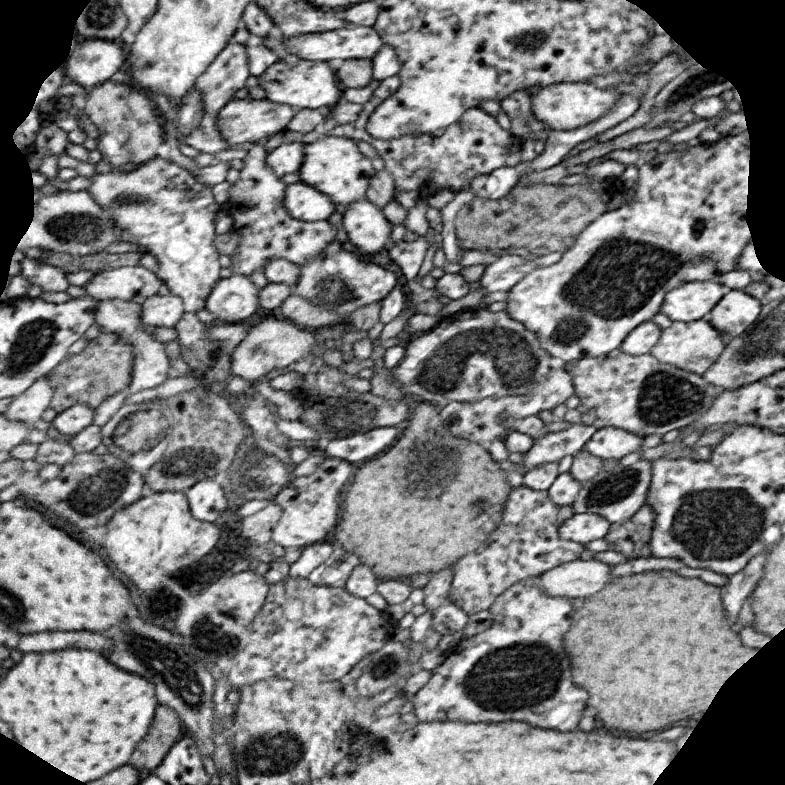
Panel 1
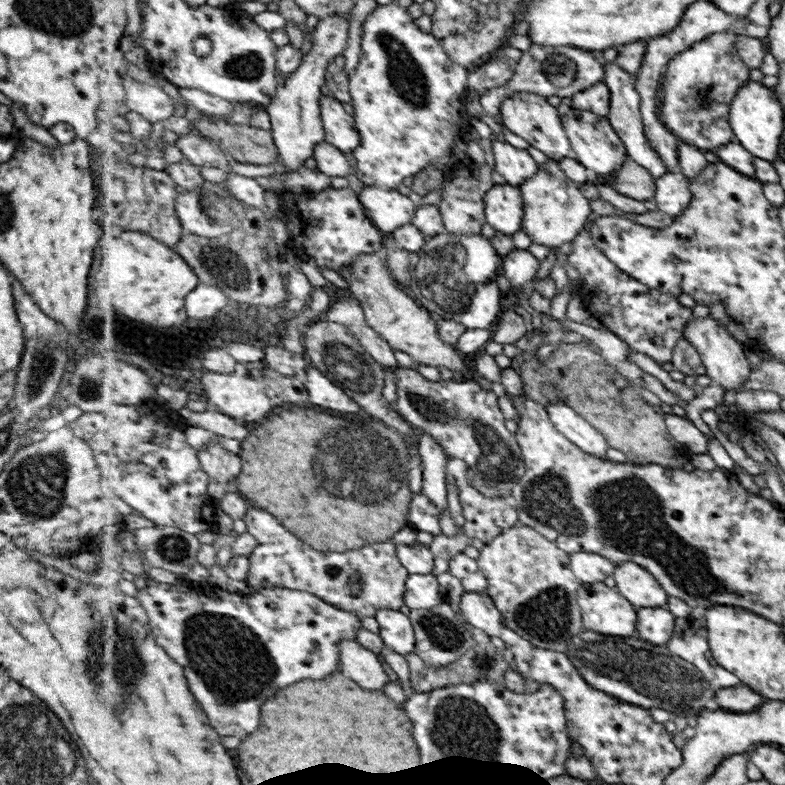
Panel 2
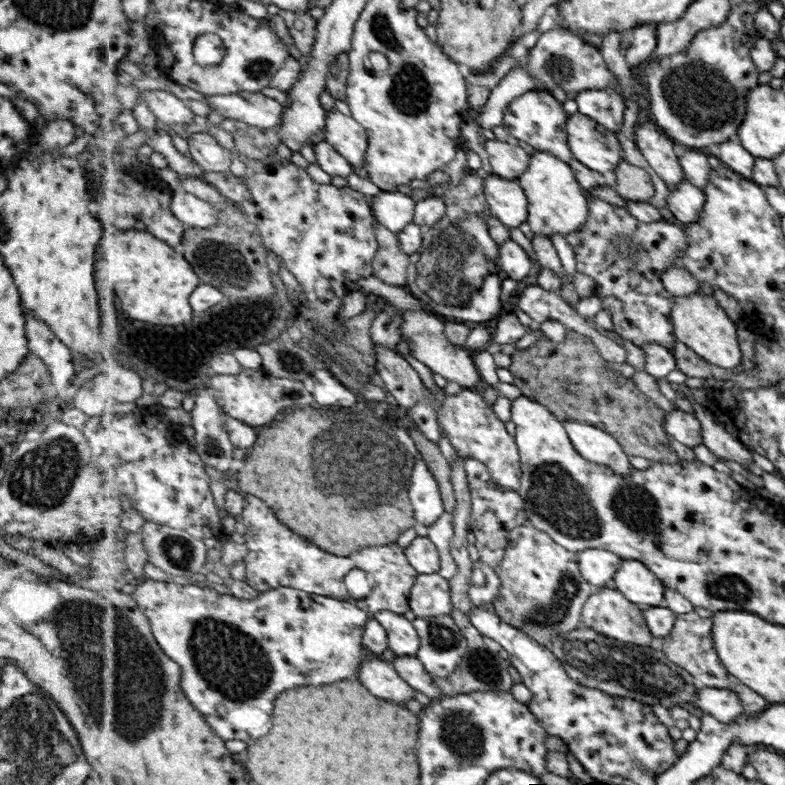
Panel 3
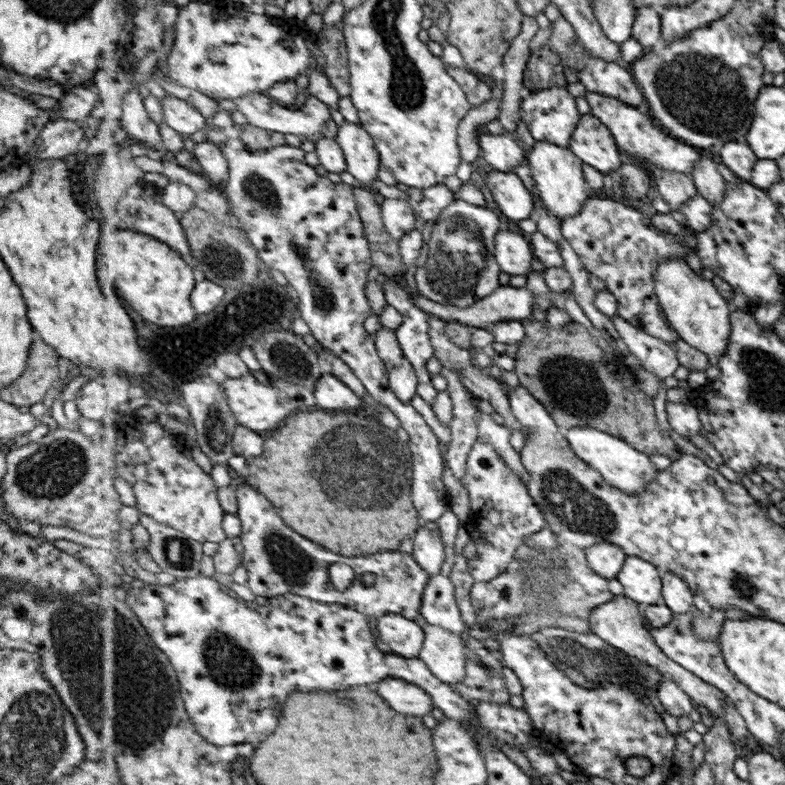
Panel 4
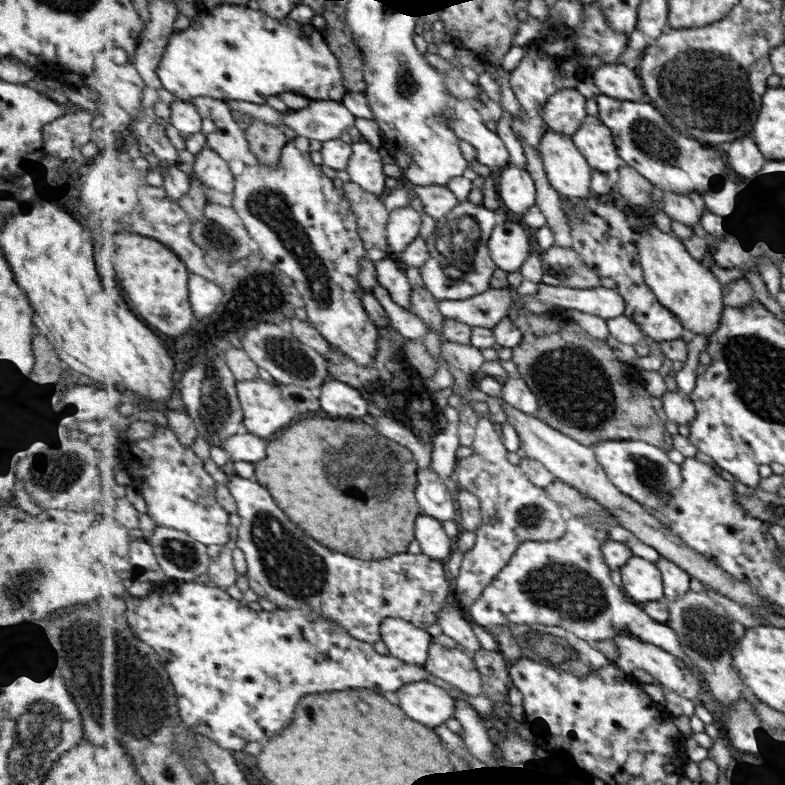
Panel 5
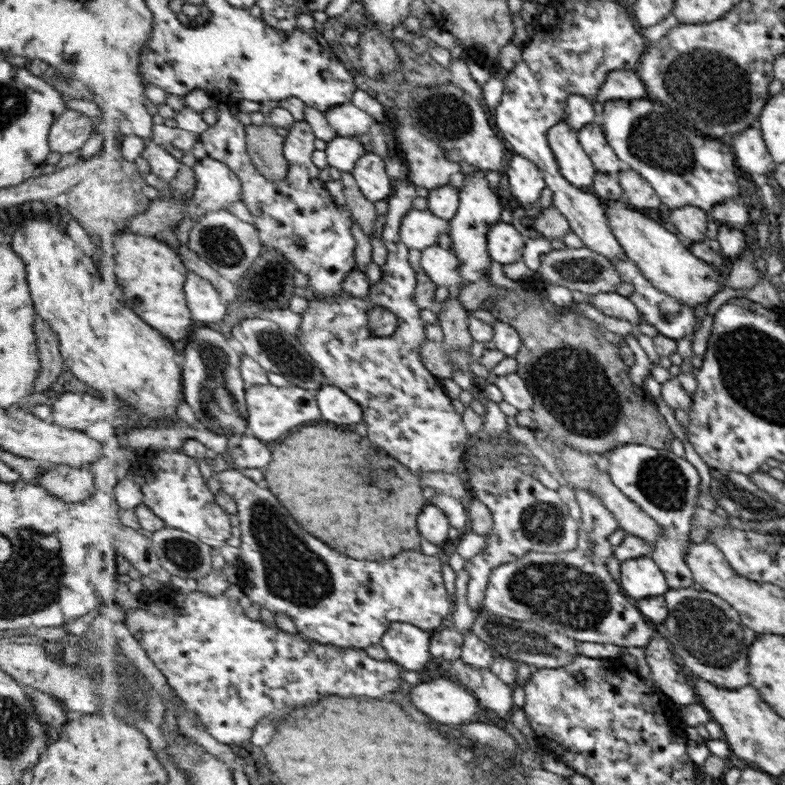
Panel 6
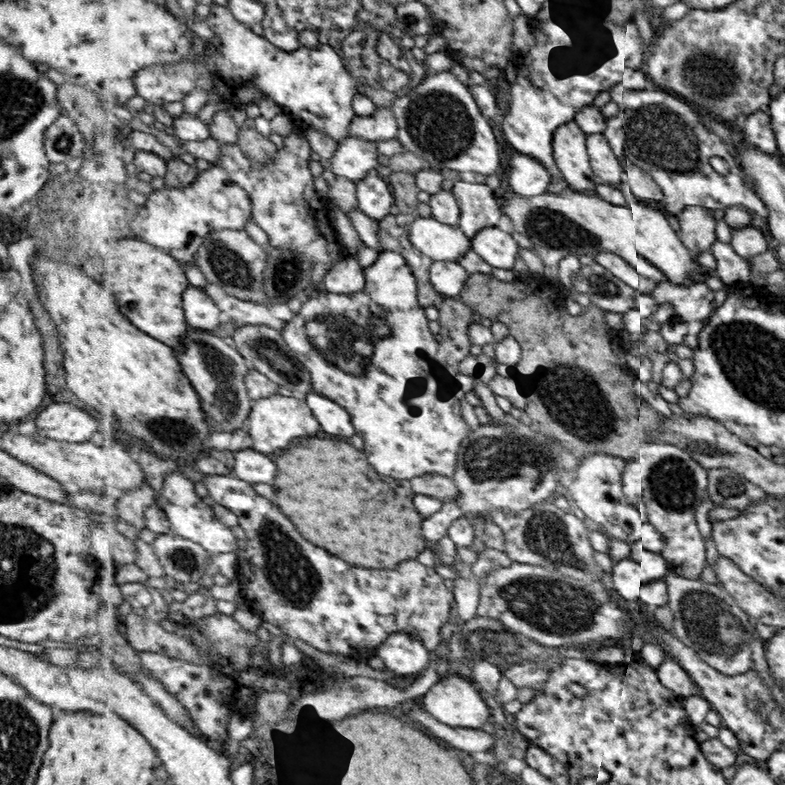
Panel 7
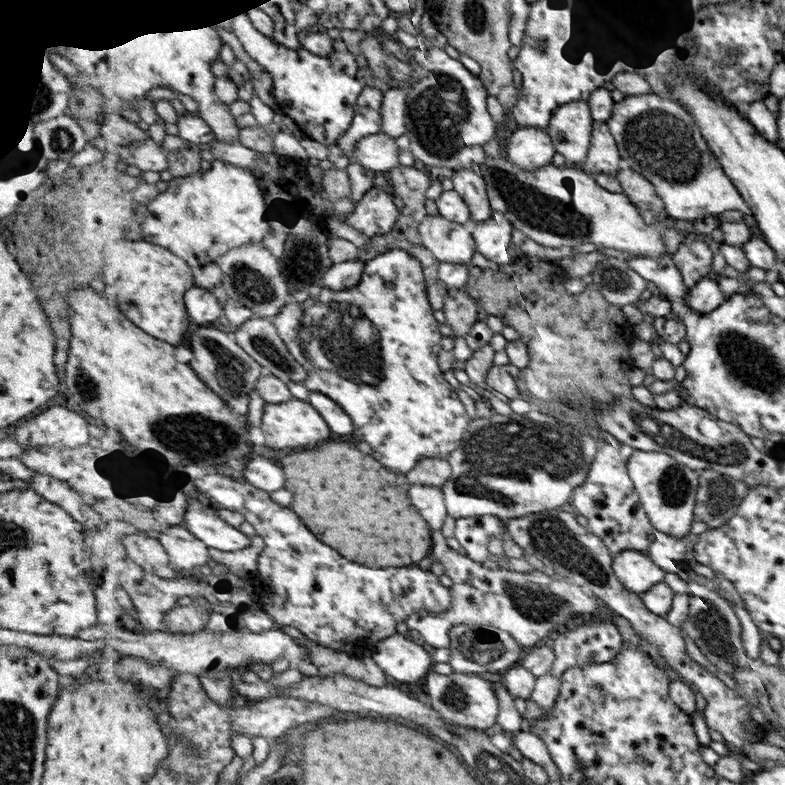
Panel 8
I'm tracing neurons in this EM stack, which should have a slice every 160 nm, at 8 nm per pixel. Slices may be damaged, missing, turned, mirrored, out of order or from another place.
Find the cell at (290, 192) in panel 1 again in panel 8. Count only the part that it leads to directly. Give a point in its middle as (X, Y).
(531, 148)

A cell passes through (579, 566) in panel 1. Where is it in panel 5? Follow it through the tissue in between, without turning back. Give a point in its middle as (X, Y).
(425, 702)

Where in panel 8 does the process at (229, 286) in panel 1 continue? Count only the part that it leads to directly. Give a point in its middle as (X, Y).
(451, 243)

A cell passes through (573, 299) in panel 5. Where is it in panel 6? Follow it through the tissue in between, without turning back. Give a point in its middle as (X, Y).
(621, 307)

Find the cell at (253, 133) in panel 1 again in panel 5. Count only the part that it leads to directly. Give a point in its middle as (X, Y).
(566, 111)

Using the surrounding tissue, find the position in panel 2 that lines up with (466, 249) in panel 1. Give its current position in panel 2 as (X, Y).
(552, 371)

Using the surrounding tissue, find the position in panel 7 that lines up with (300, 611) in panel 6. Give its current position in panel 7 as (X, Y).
(299, 619)

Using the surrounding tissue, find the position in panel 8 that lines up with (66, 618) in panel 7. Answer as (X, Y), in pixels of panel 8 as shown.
(70, 617)

